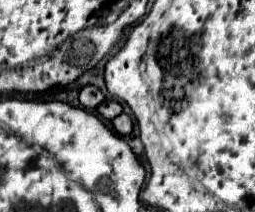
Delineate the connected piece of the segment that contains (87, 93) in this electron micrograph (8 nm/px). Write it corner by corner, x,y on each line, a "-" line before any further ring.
93,85
83,87
81,93
79,93
79,103
85,109
95,109
103,99
105,99
105,95
97,87
93,87

